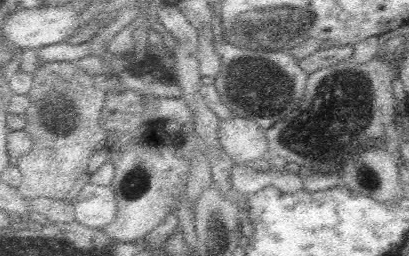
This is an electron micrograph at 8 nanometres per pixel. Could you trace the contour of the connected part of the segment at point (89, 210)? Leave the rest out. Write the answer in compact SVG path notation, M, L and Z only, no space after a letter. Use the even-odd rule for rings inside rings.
M85 184L78 192L73 206L75 220L95 229L108 226L116 216L117 197L111 186Z

